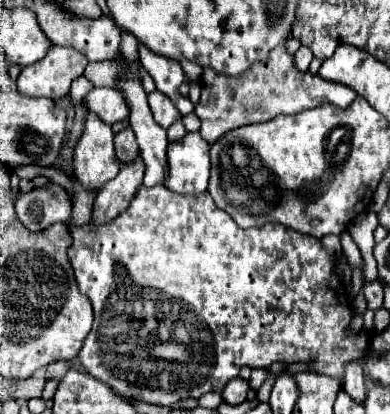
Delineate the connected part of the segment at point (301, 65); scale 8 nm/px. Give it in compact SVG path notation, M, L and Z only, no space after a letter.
M300 48L300 50L294 54L296 68L298 68L300 72L306 72L306 70L308 70L308 64L310 64L312 58L314 58L314 56L312 56L312 52L310 52L308 48Z

